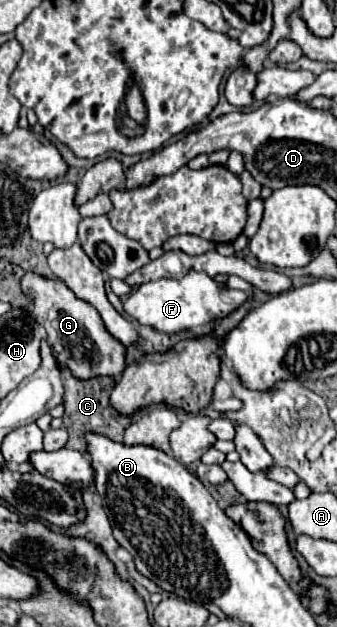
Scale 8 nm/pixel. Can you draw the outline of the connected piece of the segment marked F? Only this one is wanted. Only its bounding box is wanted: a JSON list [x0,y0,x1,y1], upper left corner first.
[123,271,247,333]

